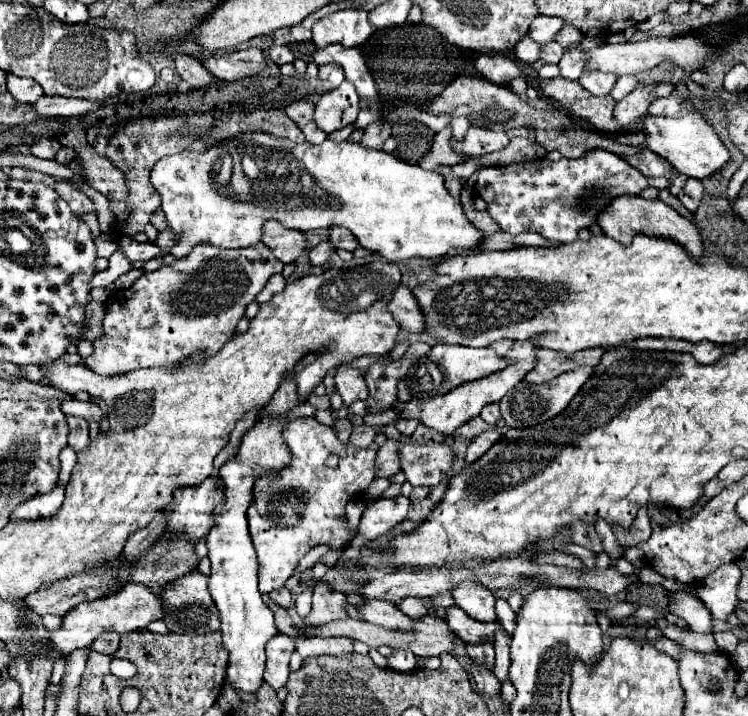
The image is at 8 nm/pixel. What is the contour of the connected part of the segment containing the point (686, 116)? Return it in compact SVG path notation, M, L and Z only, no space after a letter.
M700 110L682 112L674 118L646 114L642 132L646 136L646 146L652 152L656 152L664 160L668 160L678 172L682 172L690 178L702 180L702 178L714 174L716 170L720 170L730 160L730 152L726 150L724 142L720 140L720 136L714 132L712 124L702 116Z

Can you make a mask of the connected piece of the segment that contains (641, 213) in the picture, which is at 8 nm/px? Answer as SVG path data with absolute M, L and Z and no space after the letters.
M620 196L604 212L600 212L598 226L604 230L606 236L618 240L624 246L628 246L636 234L648 234L656 238L674 240L684 250L688 250L690 258L694 260L700 260L700 256L704 254L704 242L702 242L700 230L690 220L682 218L674 208L664 204L662 200L644 200L640 196Z

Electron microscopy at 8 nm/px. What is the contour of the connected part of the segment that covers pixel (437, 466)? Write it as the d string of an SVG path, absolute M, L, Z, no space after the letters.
M402 444L400 446L400 470L412 486L436 486L448 478L448 470L454 462L454 454L448 444Z

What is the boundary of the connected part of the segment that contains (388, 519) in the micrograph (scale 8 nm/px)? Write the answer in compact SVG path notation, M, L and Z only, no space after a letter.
M402 494L396 498L378 498L364 510L362 520L358 524L358 532L366 540L374 540L388 532L398 522L402 522L408 514L408 508L410 500Z

